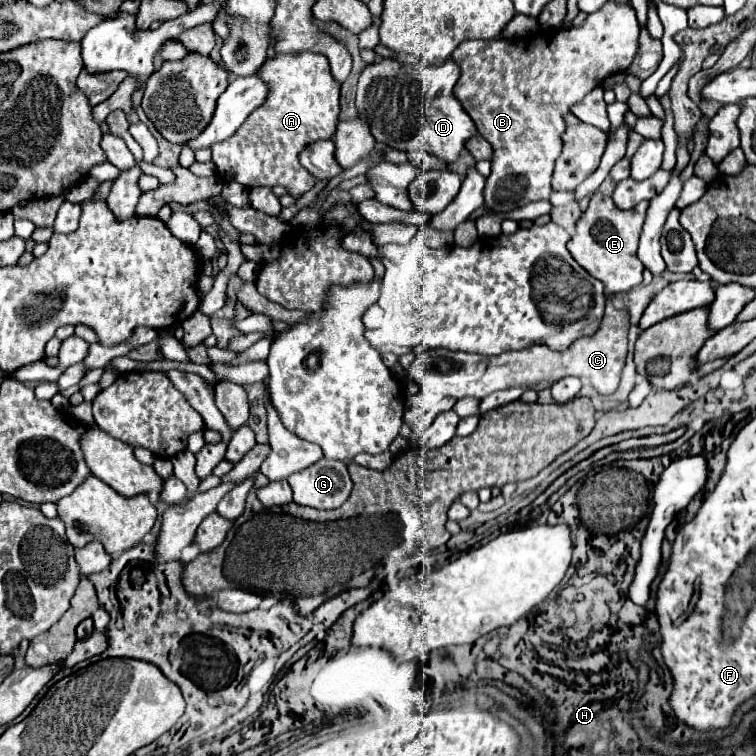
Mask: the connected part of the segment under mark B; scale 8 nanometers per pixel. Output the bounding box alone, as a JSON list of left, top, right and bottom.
[451,1,639,213]

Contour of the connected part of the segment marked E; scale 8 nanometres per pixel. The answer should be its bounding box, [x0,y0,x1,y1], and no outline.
[567,193,649,295]

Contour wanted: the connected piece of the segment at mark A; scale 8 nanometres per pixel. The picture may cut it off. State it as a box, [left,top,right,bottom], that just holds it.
[213,51,339,197]

